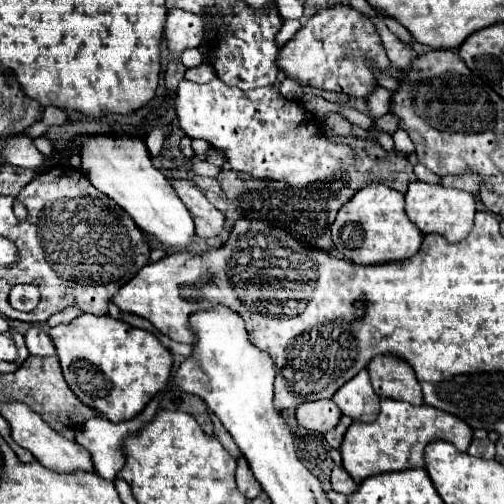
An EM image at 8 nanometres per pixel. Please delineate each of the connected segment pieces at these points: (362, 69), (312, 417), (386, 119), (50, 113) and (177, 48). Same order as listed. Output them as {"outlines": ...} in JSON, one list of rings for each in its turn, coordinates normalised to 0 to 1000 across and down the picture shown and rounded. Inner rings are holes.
{"outlines":[[[[663,8],[619,28],[607,52],[599,52],[587,71],[552,103],[548,127],[571,151],[587,151],[607,171],[683,183],[702,194],[726,194],[750,171],[734,127],[742,127],[754,143],[774,139],[774,123],[762,107],[738,36],[690,8]]],[[[623,794],[591,806],[587,833],[595,845],[627,857],[651,857],[659,853],[679,829],[675,810],[663,802],[663,794]]],[[[766,226],[766,230],[750,234],[750,238],[738,246],[738,254],[758,258],[758,262],[770,262],[770,266],[782,266],[782,258],[790,254],[790,234],[786,234],[786,226]]],[[[107,210],[89,214],[83,238],[71,242],[52,260],[54,268],[63,276],[87,270],[95,254],[105,248],[125,248],[135,238],[133,224],[123,216],[113,216]],[[79,258],[79,260],[71,260]]],[[[337,20],[325,71],[341,103],[365,103],[369,95],[393,95],[409,71],[409,36],[405,28],[385,28],[369,20]]]]}

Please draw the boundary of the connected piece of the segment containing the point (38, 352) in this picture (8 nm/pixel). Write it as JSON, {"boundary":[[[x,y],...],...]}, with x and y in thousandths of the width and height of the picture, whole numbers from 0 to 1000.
{"boundary":[[[60,651],[52,659],[52,690],[67,706],[107,706],[111,702],[111,690],[99,667],[79,651]]]}

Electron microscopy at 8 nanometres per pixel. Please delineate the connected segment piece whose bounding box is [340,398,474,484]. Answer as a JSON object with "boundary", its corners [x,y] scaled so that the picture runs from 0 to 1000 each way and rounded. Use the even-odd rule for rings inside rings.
{"boundary":[[[758,790],[754,821],[742,837],[698,837],[690,849],[675,885],[679,925],[698,944],[698,952],[714,960],[742,940],[841,925],[841,889],[857,873],[889,873],[921,897],[933,885],[937,865],[940,857],[925,837],[881,813],[865,813],[849,802],[821,806],[813,798]]]}

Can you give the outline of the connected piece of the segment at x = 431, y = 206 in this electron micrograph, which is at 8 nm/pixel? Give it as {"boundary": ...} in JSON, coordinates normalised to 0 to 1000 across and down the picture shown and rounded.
{"boundary":[[[825,357],[810,369],[806,381],[806,425],[837,456],[837,464],[869,460],[885,468],[889,480],[909,480],[921,476],[940,448],[944,409],[937,385],[929,389],[905,373],[881,373],[873,365],[845,365],[837,357]]]}

